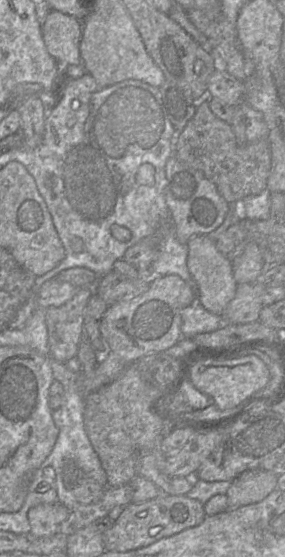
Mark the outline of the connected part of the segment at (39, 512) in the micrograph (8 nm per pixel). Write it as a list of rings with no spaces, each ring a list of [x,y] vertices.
[[[39,504],[32,507],[28,512],[30,534],[36,538],[55,535],[70,512],[62,504]]]

